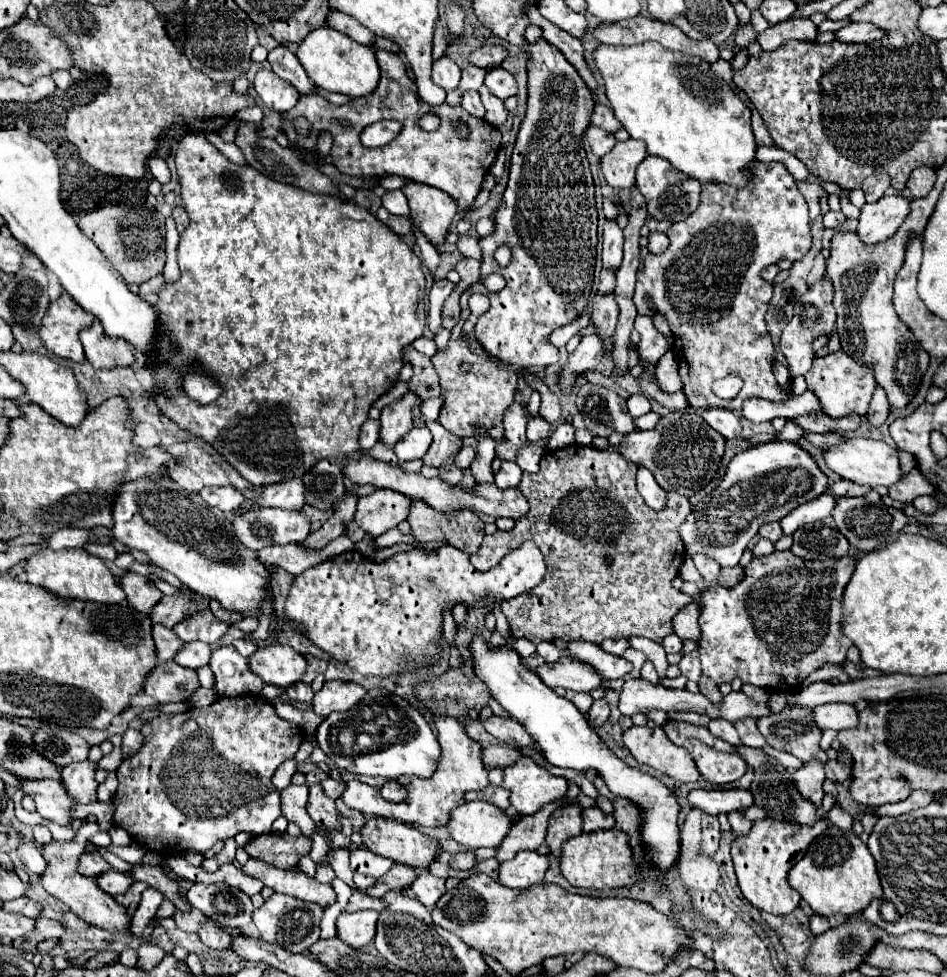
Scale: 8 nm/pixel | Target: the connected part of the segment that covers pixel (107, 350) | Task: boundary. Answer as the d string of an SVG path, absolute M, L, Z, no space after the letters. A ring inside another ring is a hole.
M94 322L90 328L82 330L80 340L84 344L88 362L96 370L126 368L126 366L132 366L136 360L130 346L126 346L126 342L110 342L110 338L106 338L106 334L104 334L102 326L98 326L98 322Z

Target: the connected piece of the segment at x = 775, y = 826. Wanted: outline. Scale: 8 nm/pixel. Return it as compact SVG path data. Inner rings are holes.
M826 818L818 826L790 826L786 822L754 822L746 836L736 836L732 840L732 860L738 876L738 886L744 898L758 910L772 914L790 914L798 908L800 894L788 886L788 870L804 856L810 842L824 832Z

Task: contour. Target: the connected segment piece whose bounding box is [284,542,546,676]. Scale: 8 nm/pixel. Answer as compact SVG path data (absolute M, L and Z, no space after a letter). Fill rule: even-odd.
M526 542L513 550L498 566L486 572L476 570L470 564L468 554L454 550L454 546L440 546L436 554L424 554L422 550L400 552L384 562L374 562L358 550L352 550L298 574L288 592L284 612L296 624L302 636L336 660L350 664L364 676L390 676L406 670L416 672L438 658L436 640L442 630L442 610L446 606L454 606L456 602L464 602L466 606L486 606L492 602L510 600L538 586L544 574L544 556L534 542Z

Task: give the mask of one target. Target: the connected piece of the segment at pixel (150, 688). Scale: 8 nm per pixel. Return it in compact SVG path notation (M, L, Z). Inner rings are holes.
M176 662L158 664L144 682L144 692L160 704L182 702L198 688L198 676L190 668L182 668Z

